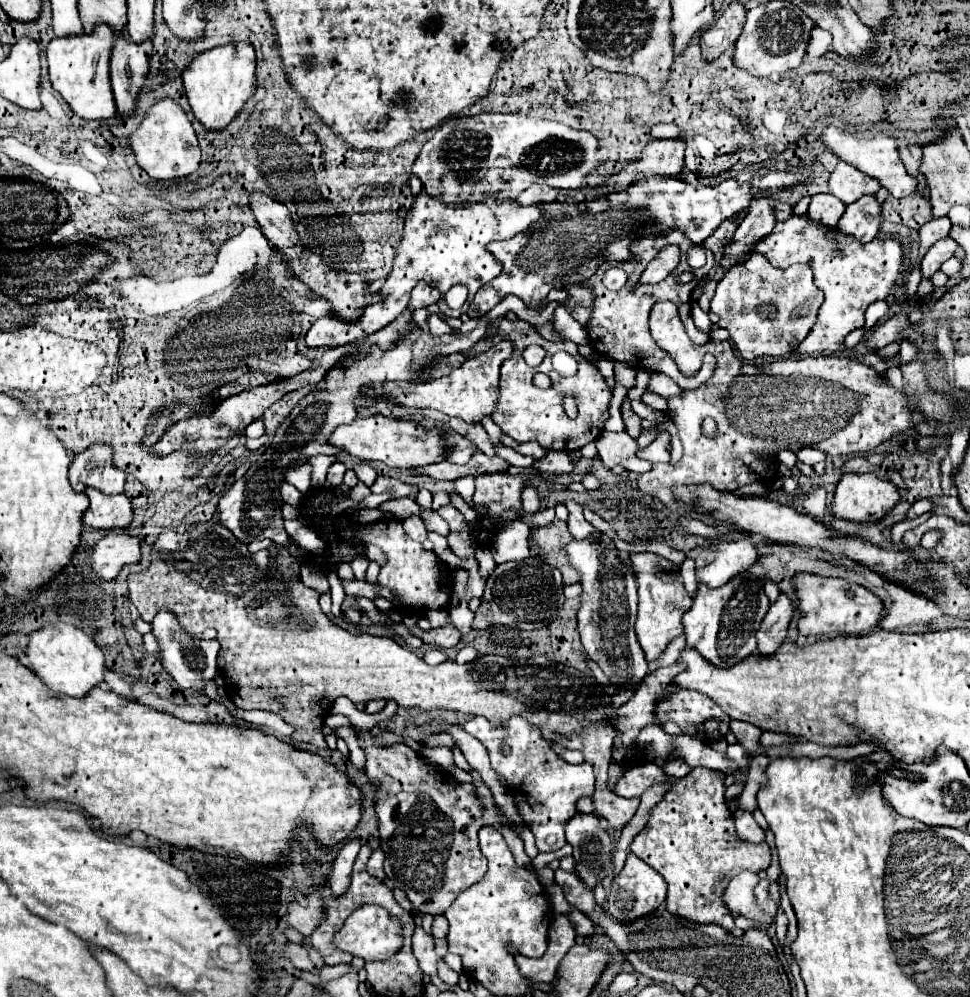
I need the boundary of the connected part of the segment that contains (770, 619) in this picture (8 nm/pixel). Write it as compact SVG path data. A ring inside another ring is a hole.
M780 593L780 597L770 605L766 617L762 619L762 625L756 633L758 639L758 653L770 655L778 649L778 645L784 641L790 619L794 613L792 599L786 593Z

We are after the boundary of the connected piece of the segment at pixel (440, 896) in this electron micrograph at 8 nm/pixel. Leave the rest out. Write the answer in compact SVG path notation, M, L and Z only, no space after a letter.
M354 729L354 733L366 753L364 773L376 789L374 809L378 815L382 849L386 853L386 877L392 879L394 885L408 895L416 911L442 915L442 911L446 911L446 907L456 899L458 891L464 891L466 887L478 883L486 873L486 857L478 847L478 827L482 827L482 811L478 807L478 799L474 799L474 789L470 787L470 783L454 781L446 771L440 771L440 767L428 765L416 751L412 751L404 743L394 743L388 747L380 745L378 729Z

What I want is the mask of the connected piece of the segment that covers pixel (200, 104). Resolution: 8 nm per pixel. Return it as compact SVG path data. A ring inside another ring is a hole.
M238 41L236 47L218 45L206 49L194 55L194 59L184 67L182 81L192 113L206 129L224 129L234 119L234 115L244 107L244 101L254 93L256 87L254 67L256 55L254 47L248 41Z

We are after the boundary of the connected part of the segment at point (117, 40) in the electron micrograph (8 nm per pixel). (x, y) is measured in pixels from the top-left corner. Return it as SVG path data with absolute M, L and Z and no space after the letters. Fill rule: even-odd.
M114 33L114 47L110 55L110 83L118 111L122 115L132 113L136 95L142 87L142 77L150 61L152 41L130 41L128 33Z

